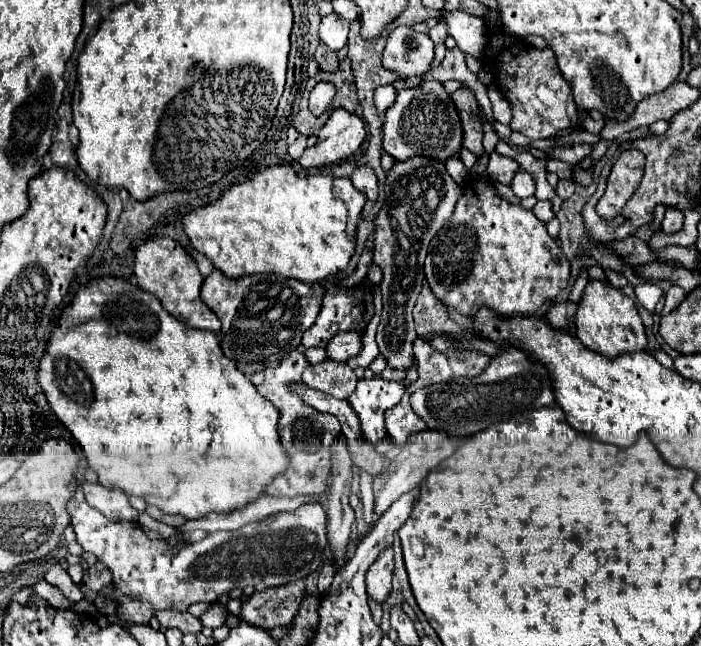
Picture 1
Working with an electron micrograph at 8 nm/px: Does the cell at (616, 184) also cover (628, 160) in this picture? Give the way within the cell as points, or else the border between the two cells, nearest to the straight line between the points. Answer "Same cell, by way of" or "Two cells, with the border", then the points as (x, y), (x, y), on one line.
Same cell, by way of (620, 164)

